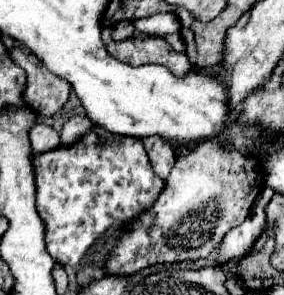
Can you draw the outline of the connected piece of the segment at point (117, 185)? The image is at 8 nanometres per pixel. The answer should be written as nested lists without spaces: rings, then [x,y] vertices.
[[[94,127],[72,147],[58,147],[54,151],[34,157],[36,171],[36,205],[46,225],[46,249],[60,265],[78,265],[92,243],[114,223],[122,223],[150,209],[164,189],[164,181],[154,175],[148,155],[138,139],[110,135],[100,127]]]

